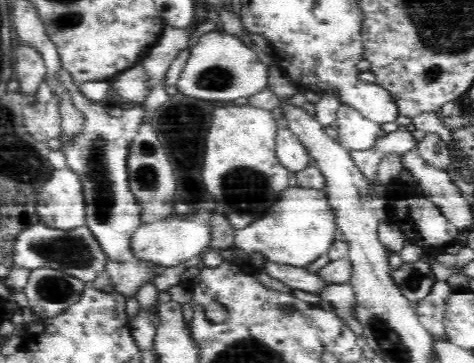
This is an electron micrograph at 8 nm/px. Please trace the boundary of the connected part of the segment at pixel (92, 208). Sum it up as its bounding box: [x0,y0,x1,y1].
[61,70,146,261]

